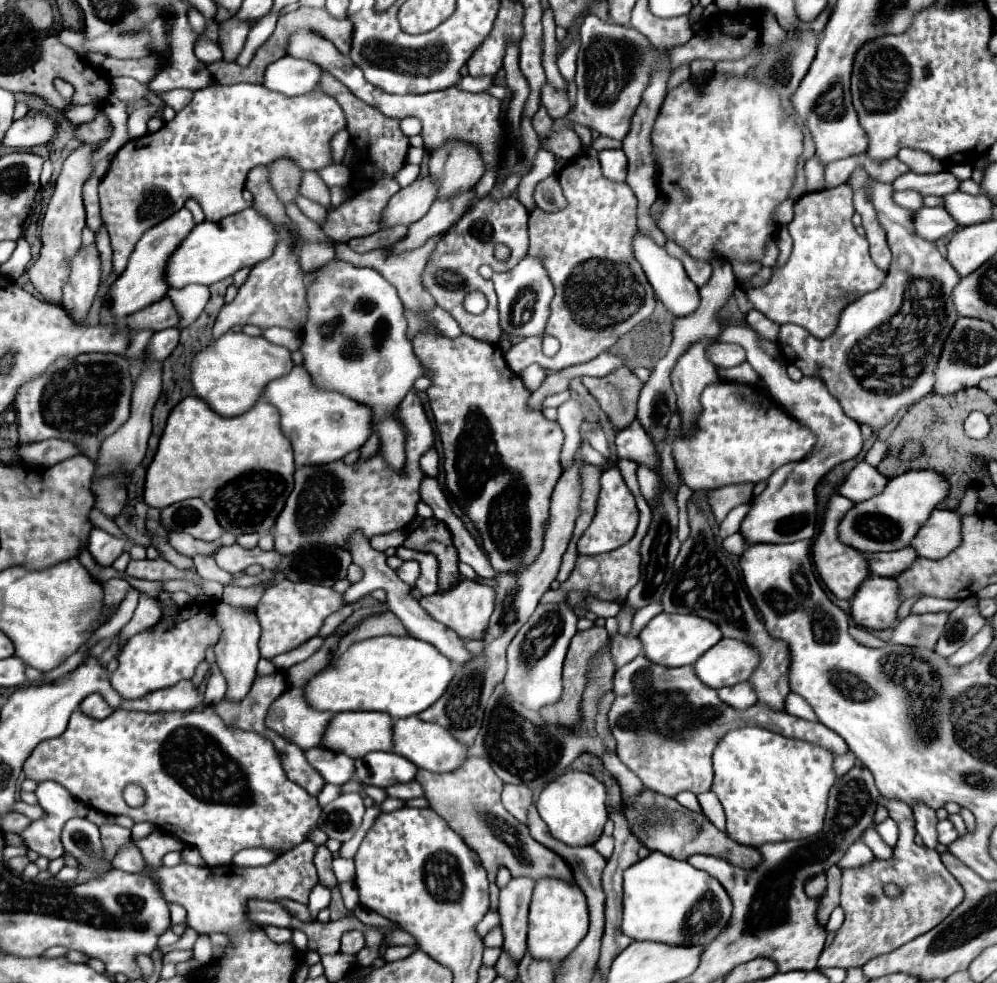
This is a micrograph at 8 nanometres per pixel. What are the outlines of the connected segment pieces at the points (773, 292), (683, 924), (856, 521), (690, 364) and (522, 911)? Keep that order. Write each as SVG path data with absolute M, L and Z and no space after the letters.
M849 185L805 193L793 211L795 217L789 223L793 251L789 261L783 267L773 267L771 279L759 289L745 291L745 295L753 307L771 321L779 325L795 323L811 335L825 339L825 335L835 331L843 307L863 293L881 287L887 273L873 263L867 239L861 237L851 223L855 211Z
M651 853L625 871L621 931L633 941L683 947L707 945L723 931L729 917L731 899L723 885L687 861Z
M905 471L903 475L891 477L879 495L855 503L845 513L839 523L839 539L861 553L903 549L927 521L935 505L947 497L947 491L949 483L937 471Z
M701 339L693 343L675 363L671 371L671 383L677 393L677 405L681 409L681 427L693 429L699 417L699 395L711 385L719 383L719 375L715 365L707 357L707 347L711 347L715 339Z
M511 879L507 887L501 889L499 897L499 915L503 929L503 951L511 955L517 963L527 951L527 911L535 883L531 879Z

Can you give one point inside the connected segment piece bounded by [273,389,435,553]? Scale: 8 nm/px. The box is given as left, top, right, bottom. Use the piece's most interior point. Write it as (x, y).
(327, 502)

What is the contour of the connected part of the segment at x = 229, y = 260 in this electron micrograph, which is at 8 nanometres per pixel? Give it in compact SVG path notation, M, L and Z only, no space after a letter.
M253 207L229 215L219 223L203 221L193 227L189 237L185 237L183 243L171 253L171 259L167 259L165 283L171 289L181 289L191 283L213 285L225 277L231 277L241 267L253 267L255 263L267 259L275 249L277 239L275 225L259 215Z

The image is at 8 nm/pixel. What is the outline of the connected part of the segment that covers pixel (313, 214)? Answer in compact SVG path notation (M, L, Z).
M301 197L301 201L297 203L297 207L301 209L303 215L307 215L311 221L315 221L317 225L323 225L325 223L325 215L327 215L327 209L325 207L319 207L317 203L311 203L309 199Z

